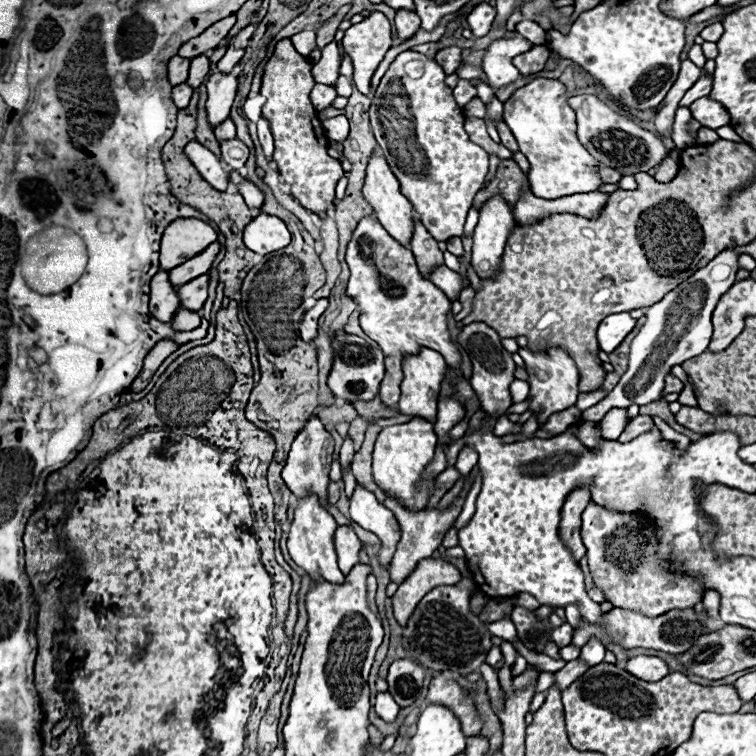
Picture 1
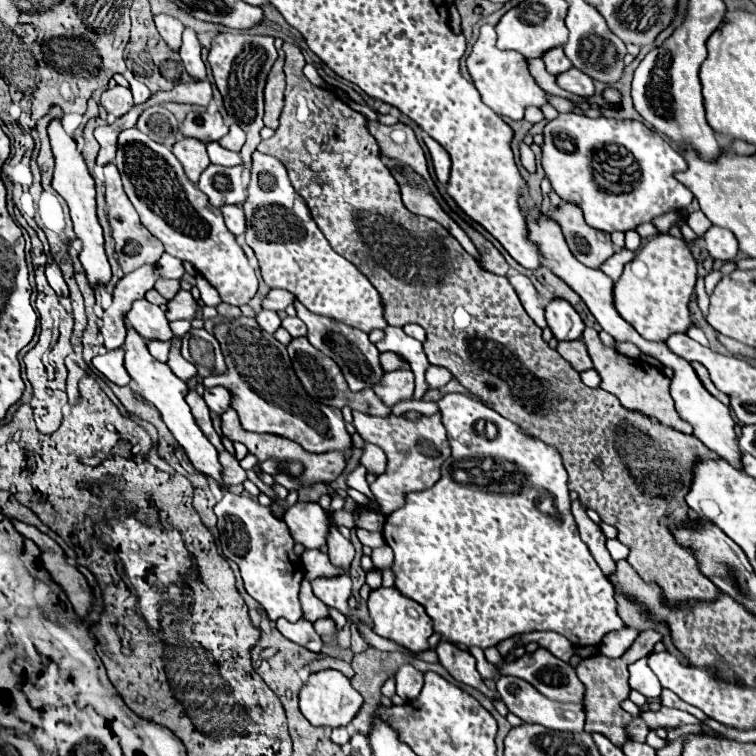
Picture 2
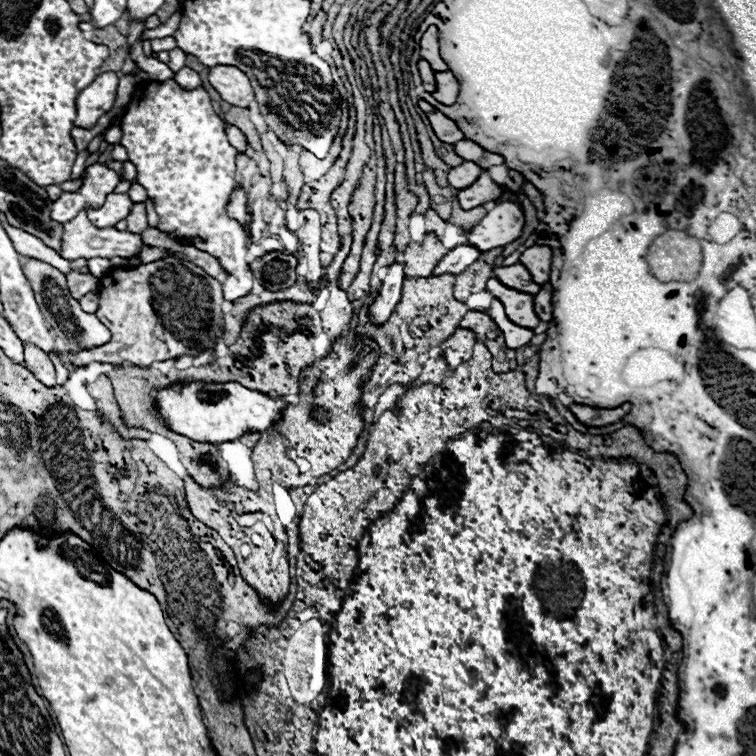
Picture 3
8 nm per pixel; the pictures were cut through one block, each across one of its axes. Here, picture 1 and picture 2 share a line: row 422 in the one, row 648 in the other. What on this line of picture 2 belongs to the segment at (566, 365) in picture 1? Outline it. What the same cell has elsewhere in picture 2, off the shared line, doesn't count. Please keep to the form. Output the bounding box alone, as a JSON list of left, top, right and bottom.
[500,648,584,704]

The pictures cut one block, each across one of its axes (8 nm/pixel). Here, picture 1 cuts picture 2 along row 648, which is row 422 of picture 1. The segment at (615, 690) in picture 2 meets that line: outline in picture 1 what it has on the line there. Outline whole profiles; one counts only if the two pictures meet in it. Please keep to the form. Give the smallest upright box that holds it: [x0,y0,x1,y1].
[618,416,650,442]

